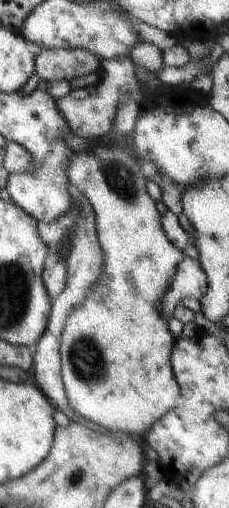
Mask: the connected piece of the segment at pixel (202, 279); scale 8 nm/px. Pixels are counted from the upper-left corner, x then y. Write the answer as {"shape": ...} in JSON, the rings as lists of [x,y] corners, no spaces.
{"shape":[[[189,252],[177,265],[172,284],[161,299],[161,317],[169,320],[184,298],[201,299],[207,290],[207,277],[196,255]]]}

